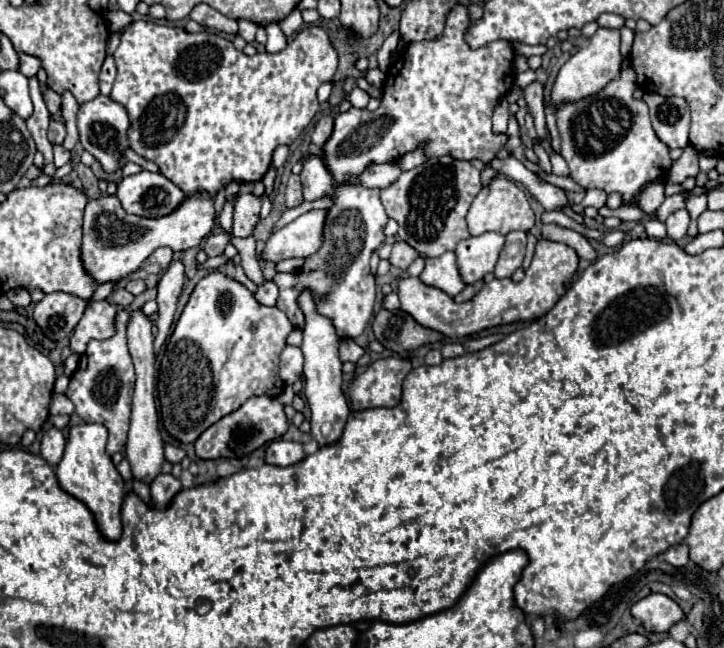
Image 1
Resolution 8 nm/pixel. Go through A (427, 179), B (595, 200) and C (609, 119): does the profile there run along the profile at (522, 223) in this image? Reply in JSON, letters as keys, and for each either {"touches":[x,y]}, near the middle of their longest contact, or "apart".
{"A":{"touches":[468,211]},"B":"apart","C":"apart"}

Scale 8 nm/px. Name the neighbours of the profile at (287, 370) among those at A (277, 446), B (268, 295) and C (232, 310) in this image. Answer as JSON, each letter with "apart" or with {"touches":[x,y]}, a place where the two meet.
{"A":"apart","B":"apart","C":{"touches":[278,366]}}

